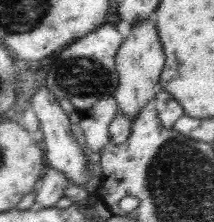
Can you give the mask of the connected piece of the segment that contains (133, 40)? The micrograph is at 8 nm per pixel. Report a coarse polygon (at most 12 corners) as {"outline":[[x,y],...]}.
{"outline":[[157,20],[132,26],[115,97],[131,120],[164,90]]}

